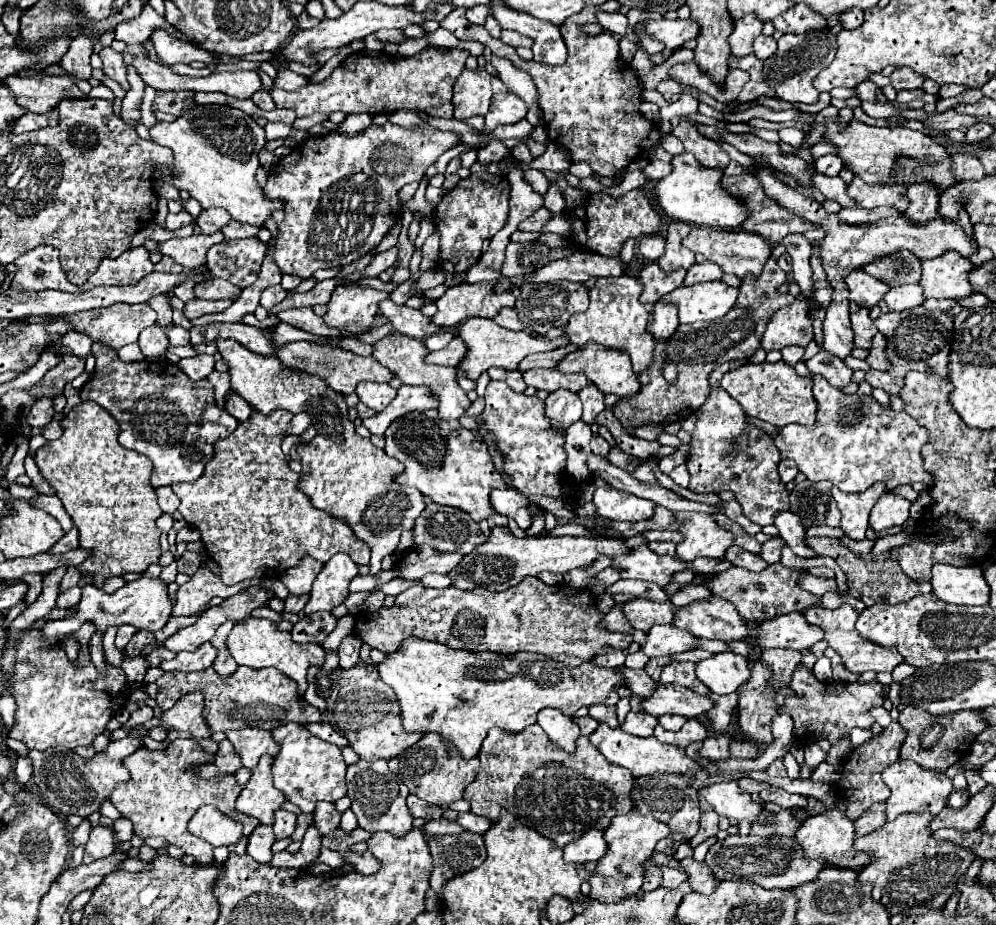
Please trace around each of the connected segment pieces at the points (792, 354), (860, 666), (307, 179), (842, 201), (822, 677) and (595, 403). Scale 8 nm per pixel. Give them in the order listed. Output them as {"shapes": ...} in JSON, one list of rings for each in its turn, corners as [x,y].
{"shapes":[[[[785,347],[781,351],[781,355],[783,355],[783,361],[787,365],[797,365],[801,361],[801,357],[803,357],[803,349],[801,347]]],[[[813,605],[809,609],[805,609],[805,619],[811,625],[817,625],[823,629],[825,633],[825,641],[831,649],[835,649],[841,655],[843,665],[851,671],[851,673],[865,673],[865,671],[893,671],[899,663],[901,663],[901,655],[897,655],[895,649],[881,649],[879,645],[873,645],[871,641],[865,641],[857,629],[855,629],[855,619],[857,619],[857,611],[851,605],[841,605],[839,609],[825,609],[821,605]]],[[[387,121],[385,125],[367,127],[357,137],[327,133],[323,137],[309,137],[293,147],[287,157],[273,165],[263,189],[267,199],[281,201],[285,209],[285,219],[279,225],[273,255],[281,273],[309,279],[317,269],[339,269],[375,249],[399,219],[399,189],[405,183],[423,179],[427,167],[435,163],[443,151],[455,147],[457,143],[459,137],[455,133],[445,133],[431,125],[423,125],[421,129],[405,129]]],[[[815,173],[813,185],[815,185],[827,199],[837,201],[841,207],[855,207],[855,205],[857,205],[857,203],[853,203],[851,197],[847,195],[847,185],[845,185],[845,181],[843,181],[841,177],[825,177],[825,175]]],[[[821,657],[817,659],[814,667],[813,673],[815,673],[815,677],[819,679],[819,682],[828,683],[832,681],[832,667],[831,661],[827,659],[827,657]]],[[[587,385],[585,389],[579,391],[579,399],[583,403],[583,417],[581,417],[581,421],[587,423],[587,425],[595,423],[595,417],[605,409],[603,393],[595,385]]]]}

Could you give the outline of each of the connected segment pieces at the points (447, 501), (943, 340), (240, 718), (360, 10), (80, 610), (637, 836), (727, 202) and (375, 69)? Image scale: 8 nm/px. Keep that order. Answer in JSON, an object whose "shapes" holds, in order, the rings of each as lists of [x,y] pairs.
{"shapes":[[[[435,409],[413,411],[393,421],[385,431],[385,453],[405,465],[403,473],[395,477],[399,485],[419,489],[425,497],[439,505],[451,505],[467,511],[475,521],[493,515],[489,505],[489,491],[493,487],[505,489],[505,481],[495,471],[493,459],[483,441],[477,441],[473,431],[463,429],[457,421],[443,421]]],[[[913,307],[901,313],[883,313],[875,319],[877,329],[887,339],[887,359],[891,363],[889,371],[875,371],[869,369],[865,379],[873,387],[881,387],[887,393],[899,395],[899,389],[903,385],[905,373],[915,371],[931,371],[941,377],[947,377],[947,355],[949,355],[949,341],[951,341],[951,329],[953,329],[953,317],[949,317],[945,311],[929,311],[923,307]]],[[[213,667],[197,673],[163,673],[157,679],[157,695],[155,703],[161,711],[167,711],[175,705],[175,701],[189,693],[201,691],[205,695],[203,719],[207,721],[211,731],[229,731],[241,727],[257,727],[257,729],[275,729],[275,725],[283,725],[289,721],[295,723],[313,723],[323,721],[323,715],[313,705],[301,705],[297,701],[297,683],[279,673],[273,667],[267,669],[251,669],[239,667],[233,675],[221,677]]],[[[367,1],[367,3],[357,3],[353,5],[347,13],[343,13],[339,19],[323,19],[317,27],[313,29],[295,29],[295,33],[291,35],[289,43],[281,49],[281,55],[283,55],[283,61],[285,63],[291,63],[291,61],[297,61],[301,65],[315,65],[317,59],[315,55],[323,49],[331,49],[331,47],[343,47],[343,45],[349,45],[353,39],[363,39],[379,29],[405,29],[407,25],[413,25],[413,23],[423,23],[427,19],[435,19],[435,21],[441,21],[445,19],[445,15],[453,9],[453,5],[433,5],[433,9],[427,9],[425,13],[413,13],[411,9],[407,9],[405,5],[401,7],[389,7],[389,5],[383,5],[379,1]]],[[[139,577],[135,581],[129,581],[125,587],[117,589],[115,593],[107,593],[103,589],[97,589],[95,585],[85,585],[77,609],[71,615],[61,617],[61,619],[45,619],[41,623],[39,631],[45,637],[61,637],[61,635],[75,633],[85,623],[93,623],[95,633],[89,641],[91,661],[99,672],[105,673],[106,658],[103,651],[103,636],[109,627],[119,627],[123,623],[129,623],[129,625],[135,625],[137,629],[147,629],[147,631],[155,633],[157,629],[161,629],[167,623],[169,617],[171,617],[171,603],[167,597],[167,583],[161,579]]],[[[629,811],[625,815],[613,817],[609,827],[603,831],[603,835],[607,841],[607,853],[597,861],[595,871],[587,879],[587,883],[591,885],[589,897],[601,903],[611,903],[611,901],[617,903],[617,901],[637,895],[637,891],[643,885],[641,865],[655,851],[657,841],[669,835],[669,827],[651,815],[645,817],[645,815],[637,815],[635,811]]],[[[681,153],[671,159],[671,173],[651,187],[651,199],[657,201],[665,217],[673,221],[683,221],[695,227],[713,227],[713,229],[735,229],[747,217],[747,209],[721,189],[719,169],[707,169],[691,153]]],[[[433,47],[423,49],[421,53],[413,57],[393,57],[383,51],[357,51],[351,53],[341,61],[339,67],[333,69],[333,73],[317,83],[317,85],[305,85],[299,91],[283,91],[273,89],[271,97],[277,107],[287,107],[297,113],[297,117],[309,117],[313,113],[329,115],[333,111],[343,113],[391,113],[397,109],[415,109],[423,111],[429,117],[449,117],[449,93],[465,69],[465,61],[469,57],[469,51],[461,49],[449,49],[449,53],[435,51]]]]}

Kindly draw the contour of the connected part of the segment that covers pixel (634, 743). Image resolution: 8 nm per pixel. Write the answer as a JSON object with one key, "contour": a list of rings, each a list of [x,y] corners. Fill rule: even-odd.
{"contour":[[[601,723],[591,735],[589,735],[589,741],[605,755],[605,759],[609,763],[615,763],[619,767],[625,767],[633,773],[633,777],[639,777],[639,775],[649,775],[649,773],[685,773],[687,769],[697,769],[699,763],[689,759],[685,755],[685,751],[681,747],[675,747],[675,745],[665,745],[665,743],[659,743],[657,737],[635,737],[635,735],[629,735],[625,731],[621,731],[619,727],[617,729],[611,729],[609,725]]]}

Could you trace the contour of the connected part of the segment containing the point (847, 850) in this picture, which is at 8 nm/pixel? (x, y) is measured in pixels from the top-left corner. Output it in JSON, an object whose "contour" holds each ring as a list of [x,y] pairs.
{"contour":[[[824,813],[807,817],[803,825],[797,829],[795,839],[803,849],[803,857],[809,859],[823,859],[833,867],[847,867],[847,869],[861,869],[871,859],[867,853],[855,853],[853,849],[853,821],[845,817],[845,813]]]}

